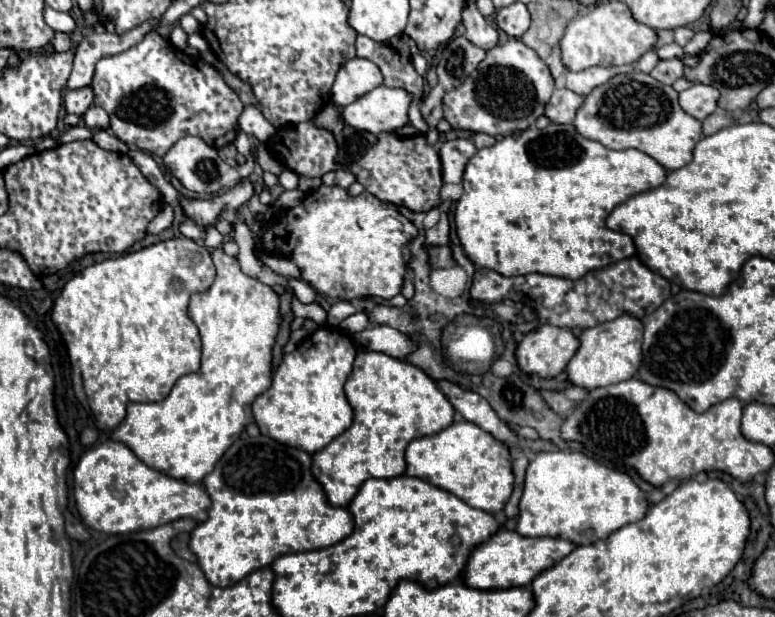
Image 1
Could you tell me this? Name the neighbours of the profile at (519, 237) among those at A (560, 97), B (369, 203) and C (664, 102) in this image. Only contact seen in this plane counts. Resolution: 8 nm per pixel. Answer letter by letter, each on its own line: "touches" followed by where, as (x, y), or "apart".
A: touches (562, 123)
B: apart
C: touches (620, 149)

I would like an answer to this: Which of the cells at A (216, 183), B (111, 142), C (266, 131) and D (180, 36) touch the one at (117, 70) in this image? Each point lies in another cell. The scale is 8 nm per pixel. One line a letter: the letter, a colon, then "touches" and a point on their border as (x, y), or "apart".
A: touches (186, 136)
B: touches (119, 138)
C: touches (239, 117)
D: touches (173, 44)

